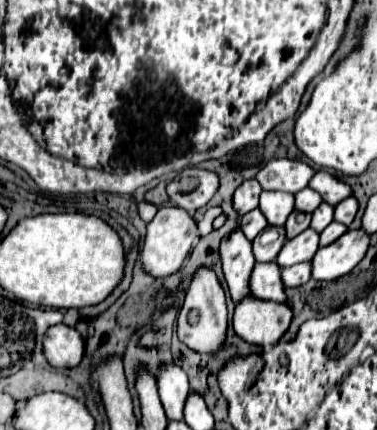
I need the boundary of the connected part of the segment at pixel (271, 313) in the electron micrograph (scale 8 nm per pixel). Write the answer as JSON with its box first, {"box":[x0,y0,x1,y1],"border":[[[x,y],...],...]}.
{"box":[235,297,291,347],"border":[[[247,297],[235,307],[235,333],[259,347],[273,347],[291,325],[291,307],[283,303],[261,303],[261,299]]]}

